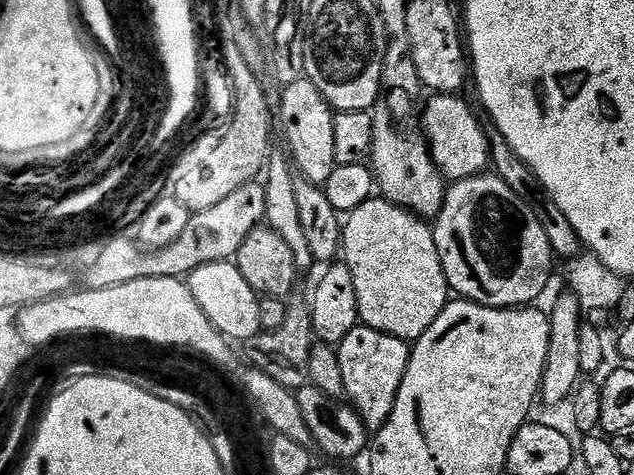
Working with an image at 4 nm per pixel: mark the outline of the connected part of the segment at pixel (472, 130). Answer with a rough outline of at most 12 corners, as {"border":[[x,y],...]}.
{"border":[[458,95],[422,113],[430,154],[447,182],[491,164],[483,122]]}

